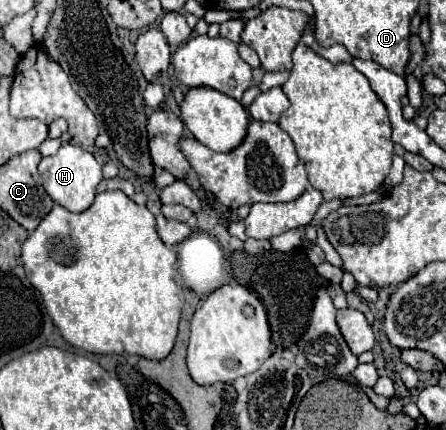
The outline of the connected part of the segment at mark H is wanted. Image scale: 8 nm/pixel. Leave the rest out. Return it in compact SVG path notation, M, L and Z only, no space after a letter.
M64 143L56 155L44 157L38 165L38 171L44 181L42 185L44 185L46 193L52 197L52 201L66 207L72 213L86 211L92 205L96 187L102 181L102 165L92 157L90 151L86 151L74 143Z

